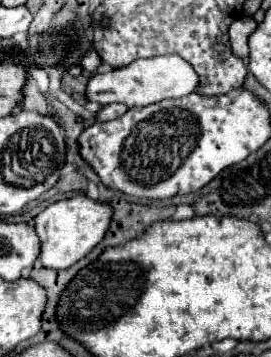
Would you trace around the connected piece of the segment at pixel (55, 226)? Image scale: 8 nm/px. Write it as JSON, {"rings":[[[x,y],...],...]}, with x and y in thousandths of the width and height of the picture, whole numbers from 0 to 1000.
{"rings":[[[306,541],[262,557],[210,563],[159,585],[144,602],[122,608],[122,636],[151,675],[144,737],[173,754],[247,754],[306,725],[387,664],[387,636],[402,636],[402,602],[417,602],[417,591],[402,591],[395,569],[343,563]]]}

